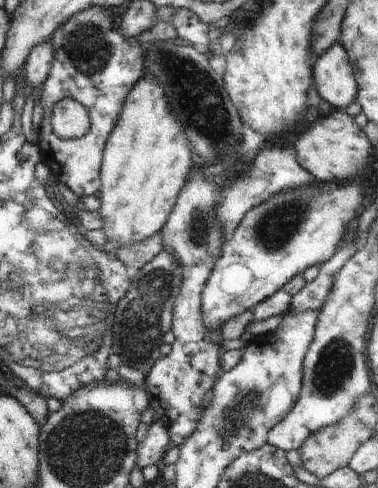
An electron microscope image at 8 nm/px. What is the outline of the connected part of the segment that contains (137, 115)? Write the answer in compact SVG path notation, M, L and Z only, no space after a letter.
M145 73L126 95L124 108L104 147L100 190L96 196L100 200L98 214L102 216L102 232L106 236L106 242L115 242L118 248L122 248L144 242L146 238L160 233L172 212L180 188L188 178L188 172L196 163L194 153L188 148L188 142L184 138L182 124L178 122L178 116L170 110L162 84L158 84L150 74Z

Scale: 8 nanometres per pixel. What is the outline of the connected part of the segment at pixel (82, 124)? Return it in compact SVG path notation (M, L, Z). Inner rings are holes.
M62 98L52 107L52 130L58 138L82 138L90 130L88 110L74 98Z

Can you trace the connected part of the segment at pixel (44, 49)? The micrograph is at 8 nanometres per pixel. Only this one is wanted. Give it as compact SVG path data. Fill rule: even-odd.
M48 38L48 42L42 42L38 46L34 46L24 62L24 78L25 84L33 91L34 88L42 86L51 72L52 59L54 58L54 44L52 38Z

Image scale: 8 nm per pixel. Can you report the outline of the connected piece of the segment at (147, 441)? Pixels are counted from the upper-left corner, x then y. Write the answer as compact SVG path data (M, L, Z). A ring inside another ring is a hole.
M154 420L149 425L144 440L138 441L136 448L136 466L144 468L152 464L161 464L166 452L172 447L168 430Z

